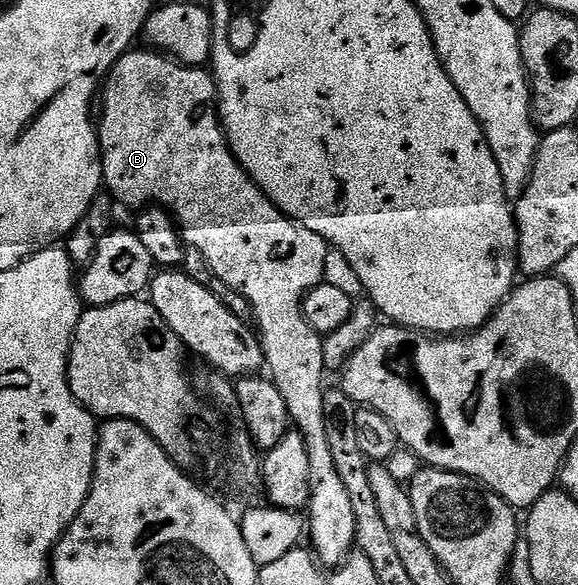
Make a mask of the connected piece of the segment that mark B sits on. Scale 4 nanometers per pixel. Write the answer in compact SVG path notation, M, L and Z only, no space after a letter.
M148 51L149 53L137 52L127 52L118 59L113 64L113 70L108 73L107 80L103 85L105 114L102 115L101 121L99 117L99 140L101 142L101 171L104 184L107 186L107 189L110 189L108 192L118 202L121 200L125 205L145 207L150 203L156 203L158 206L168 207L175 218L176 224L179 226L179 232L186 246L198 248L206 257L206 263L214 269L215 275L223 279L224 283L237 289L250 301L250 306L253 309L252 320L255 322L255 329L261 338L261 346L265 352L264 368L275 383L275 387L279 387L279 395L283 395L283 400L287 402L289 420L295 426L296 432L303 435L303 439L307 443L307 459L311 459L311 495L309 496L309 504L307 506L307 537L308 540L313 540L313 545L311 544L312 552L322 566L336 567L342 565L349 558L350 553L354 552L357 544L355 512L352 510L351 498L347 493L347 488L345 488L343 480L341 480L338 471L336 471L330 444L327 443L326 424L324 422L324 395L327 390L327 383L325 383L324 377L327 376L327 370L325 368L325 360L323 359L323 337L322 334L313 330L311 323L307 323L307 319L301 310L301 305L305 302L306 295L325 280L327 255L331 246L319 234L311 231L307 225L303 225L299 221L293 221L290 217L285 216L280 209L276 209L271 203L269 196L250 179L247 171L237 162L232 149L229 148L226 142L225 130L221 128L221 118L218 110L215 108L217 82L212 72L205 67L182 65L180 61L174 61L157 51Z

